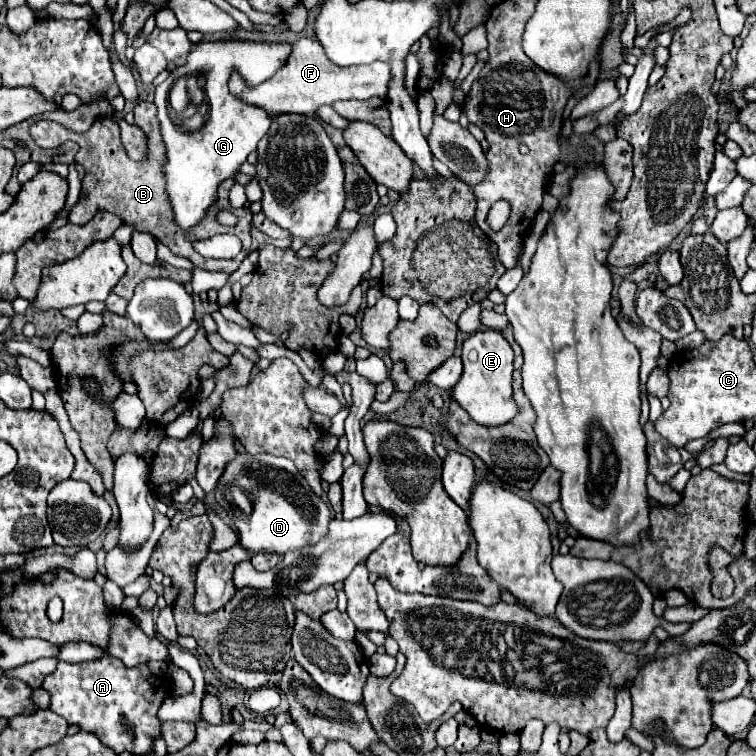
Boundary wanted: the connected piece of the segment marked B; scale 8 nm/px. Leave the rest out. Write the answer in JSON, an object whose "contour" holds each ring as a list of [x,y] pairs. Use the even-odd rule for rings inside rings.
{"contour":[[[138,102],[136,108],[134,108],[134,124],[140,126],[146,132],[146,136],[148,136],[148,150],[150,152],[148,152],[148,160],[144,160],[144,162],[134,162],[134,160],[128,158],[128,154],[126,154],[126,150],[122,146],[122,140],[120,140],[120,128],[110,118],[98,118],[96,124],[92,124],[92,128],[88,132],[84,132],[84,136],[80,136],[76,132],[70,132],[64,126],[56,124],[56,122],[50,122],[50,120],[38,120],[38,122],[34,122],[30,126],[30,136],[32,136],[32,140],[40,148],[56,148],[56,144],[62,144],[66,140],[74,140],[80,146],[76,162],[84,164],[84,168],[86,168],[86,176],[82,180],[82,188],[86,190],[86,196],[80,200],[80,204],[76,204],[72,208],[68,220],[72,224],[86,224],[98,212],[106,210],[110,214],[116,214],[122,222],[136,226],[136,230],[152,232],[174,254],[190,258],[194,262],[194,266],[198,266],[202,270],[226,272],[226,274],[232,274],[234,270],[238,270],[240,262],[254,250],[252,212],[248,208],[238,208],[238,210],[232,208],[230,202],[228,202],[228,192],[224,192],[224,202],[216,204],[216,212],[220,208],[230,210],[238,218],[236,226],[220,226],[214,220],[214,214],[206,214],[206,218],[202,218],[194,228],[190,228],[190,230],[178,228],[178,224],[174,220],[172,204],[170,204],[170,200],[166,196],[168,194],[166,192],[166,178],[164,178],[164,172],[162,172],[162,164],[166,162],[166,152],[164,152],[166,146],[164,146],[164,140],[162,140],[162,134],[160,134],[160,122],[158,122],[158,116],[156,116],[156,106],[152,102]],[[118,168],[124,168],[120,184],[118,184]],[[222,232],[232,232],[232,234],[242,238],[244,248],[242,248],[242,252],[236,258],[230,258],[230,260],[204,258],[204,256],[200,256],[198,252],[192,250],[192,244],[196,240],[212,238],[212,236],[222,234]]]}

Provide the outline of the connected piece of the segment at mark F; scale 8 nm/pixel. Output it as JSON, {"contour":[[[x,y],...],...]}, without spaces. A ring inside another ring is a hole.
{"contour":[[[300,38],[294,44],[294,52],[284,68],[276,72],[270,80],[256,88],[248,88],[240,76],[232,74],[230,88],[236,96],[242,100],[248,100],[250,104],[262,104],[268,108],[268,112],[274,114],[284,114],[284,112],[294,112],[294,114],[304,114],[312,116],[318,106],[324,104],[334,104],[338,100],[368,100],[372,96],[384,98],[388,92],[388,82],[390,82],[390,68],[388,64],[370,64],[362,68],[338,68],[328,60],[324,50],[320,48],[320,42],[314,38]]]}

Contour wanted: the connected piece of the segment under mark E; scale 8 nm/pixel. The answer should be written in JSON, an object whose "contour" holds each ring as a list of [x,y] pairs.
{"contour":[[[484,330],[472,334],[462,346],[464,372],[460,382],[450,390],[450,396],[484,426],[506,424],[516,416],[516,402],[512,400],[512,362],[514,352],[498,330]]]}

